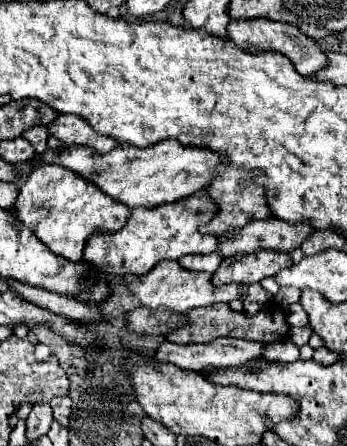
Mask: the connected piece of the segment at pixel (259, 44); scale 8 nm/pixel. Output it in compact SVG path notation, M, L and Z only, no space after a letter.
M253 18L253 20L231 20L231 24L227 26L227 34L229 40L233 40L241 50L247 52L281 52L283 56L287 56L299 74L309 76L319 72L323 66L327 66L327 56L323 54L323 50L319 48L319 44L307 36L303 36L303 32L299 32L295 26L291 24L283 24L283 22L271 22L267 18Z

